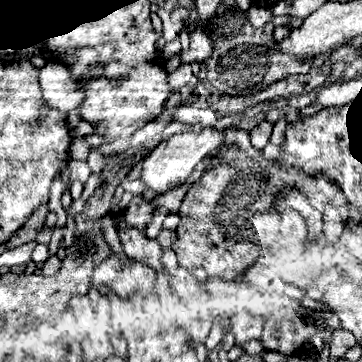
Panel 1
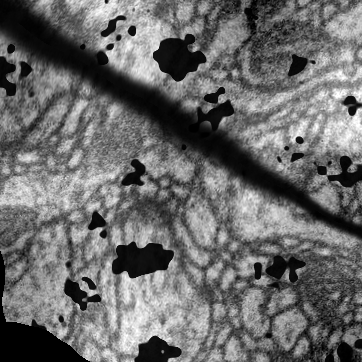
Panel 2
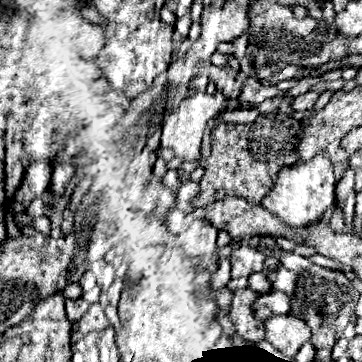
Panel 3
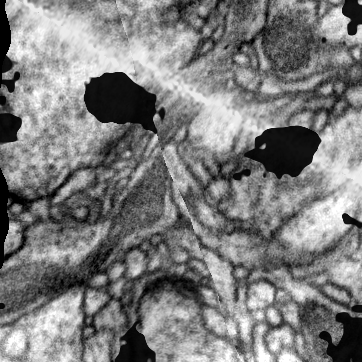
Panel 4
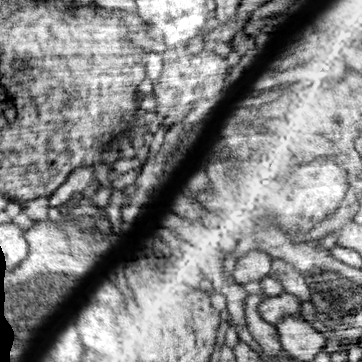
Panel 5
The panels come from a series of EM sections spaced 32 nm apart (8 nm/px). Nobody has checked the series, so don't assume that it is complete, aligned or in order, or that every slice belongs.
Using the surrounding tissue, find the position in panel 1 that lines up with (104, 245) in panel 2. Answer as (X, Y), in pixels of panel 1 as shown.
(107, 351)

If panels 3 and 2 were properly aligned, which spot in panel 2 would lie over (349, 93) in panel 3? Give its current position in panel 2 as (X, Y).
(341, 119)

